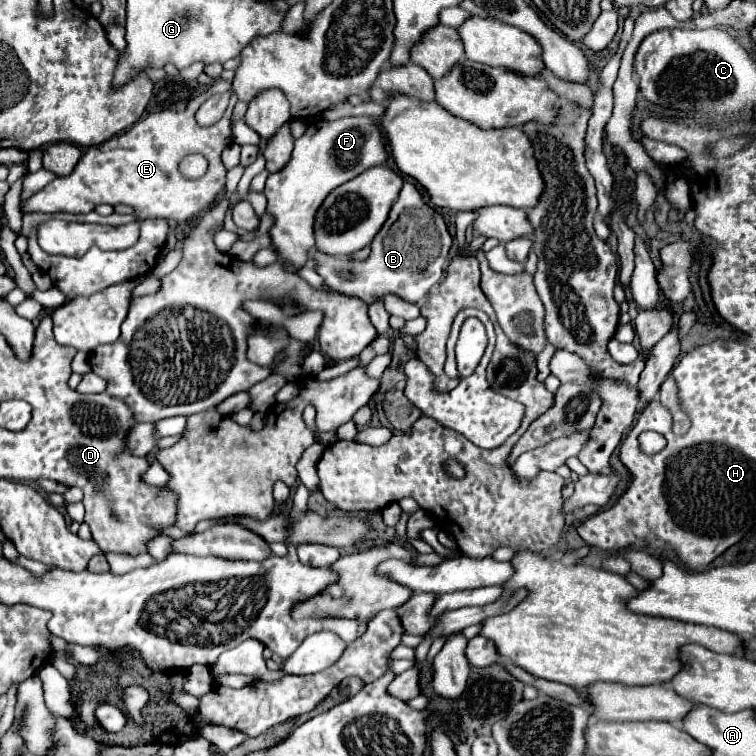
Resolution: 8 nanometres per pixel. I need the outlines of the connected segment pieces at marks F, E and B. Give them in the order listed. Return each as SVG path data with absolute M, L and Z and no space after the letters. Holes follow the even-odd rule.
M344 117L336 121L312 123L306 133L296 139L292 159L278 171L270 173L264 195L268 199L268 213L274 215L274 227L270 229L272 245L282 259L302 267L314 249L314 215L320 201L338 185L350 181L362 171L386 163L386 141L372 117Z
M218 79L212 83L208 91L190 99L186 111L150 113L126 133L112 137L110 141L98 147L90 147L86 155L80 157L78 165L68 177L56 177L42 191L22 201L20 211L22 213L58 213L58 211L90 213L100 203L108 203L108 205L124 203L136 209L136 218L139 222L154 217L154 213L150 213L148 209L148 201L154 201L156 213L168 213L168 217L174 221L188 221L200 215L204 207L208 209L216 201L220 191L224 191L226 169L222 165L220 153L230 143L230 135L232 135L230 115L236 105L236 95L230 95L228 111L216 125L200 127L194 115L208 97L226 91L230 91L230 83ZM190 153L202 153L210 163L208 173L196 181L186 179L178 171L178 163Z
M406 181L398 201L390 211L388 221L374 237L372 253L366 261L346 261L346 257L328 257L320 251L314 253L314 259L318 275L322 275L324 283L332 291L360 297L366 303L372 301L372 297L382 299L386 293L394 293L404 301L418 303L420 299L426 297L430 287L440 281L448 261L450 247L452 247L452 237L446 229L444 217L424 201L416 183ZM342 271L350 271L354 275L348 279L344 277L340 279Z

